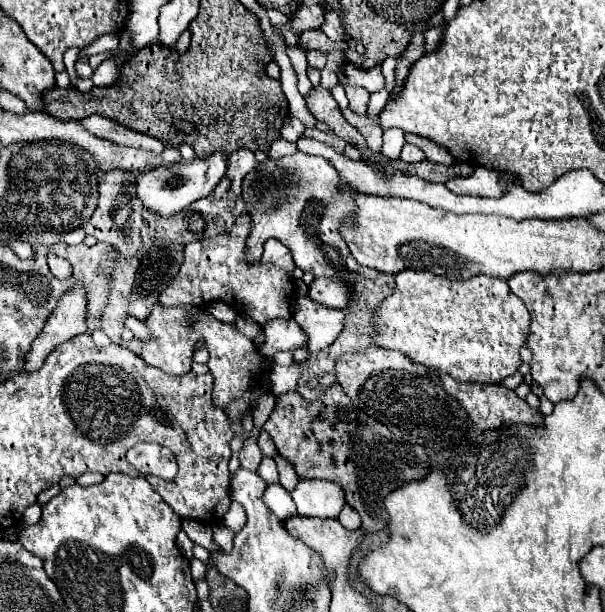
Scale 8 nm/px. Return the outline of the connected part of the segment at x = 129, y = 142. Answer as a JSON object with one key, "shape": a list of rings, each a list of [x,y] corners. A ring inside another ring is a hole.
{"shape":[[[90,115],[84,121],[80,121],[82,127],[86,131],[90,131],[92,135],[98,135],[100,139],[108,139],[112,143],[118,145],[126,145],[126,147],[138,147],[138,149],[146,149],[146,151],[160,151],[164,149],[164,145],[158,139],[152,139],[148,135],[140,135],[134,133],[130,129],[124,129],[118,121],[112,121],[108,117],[100,117],[100,115]]]}

